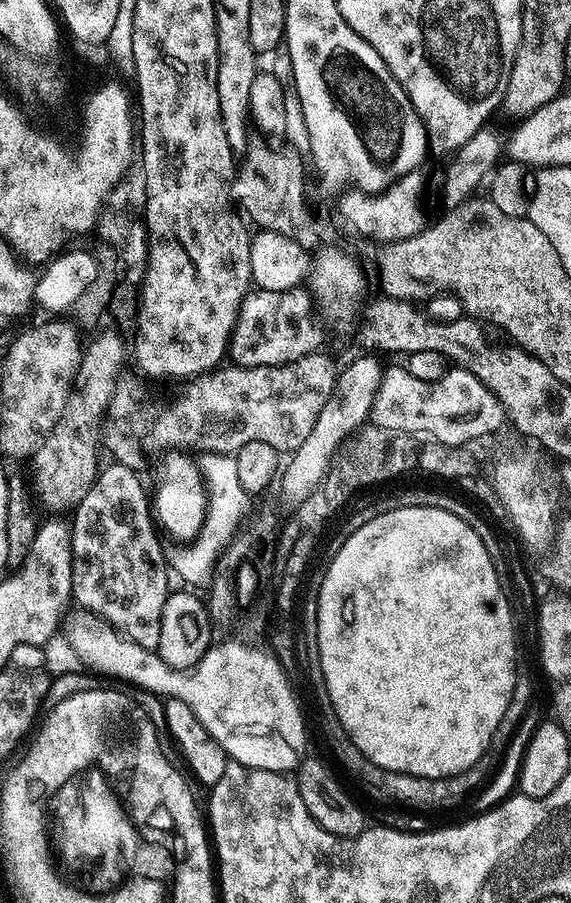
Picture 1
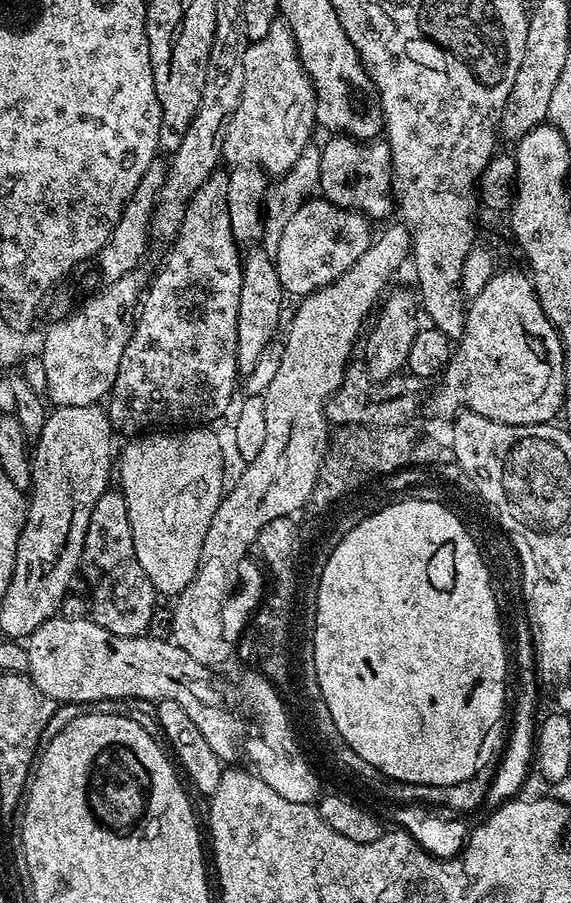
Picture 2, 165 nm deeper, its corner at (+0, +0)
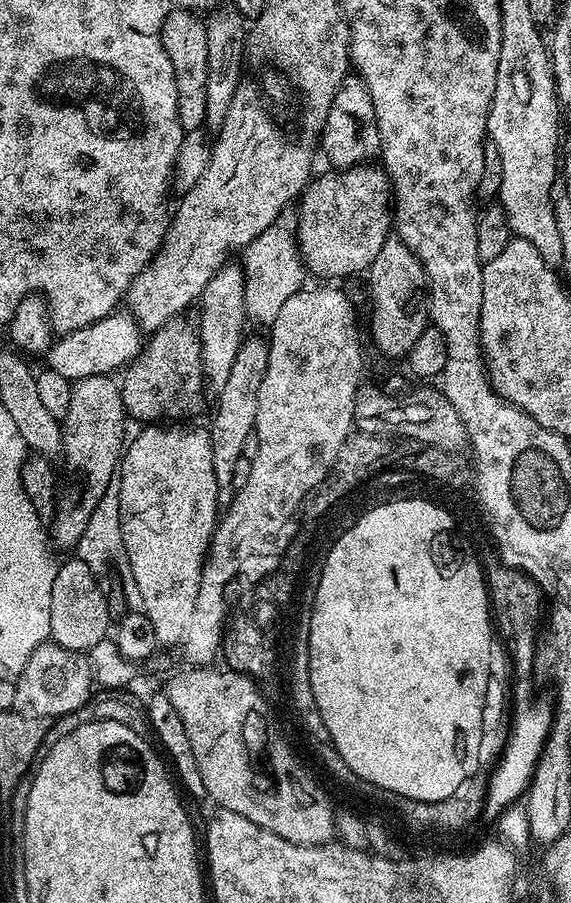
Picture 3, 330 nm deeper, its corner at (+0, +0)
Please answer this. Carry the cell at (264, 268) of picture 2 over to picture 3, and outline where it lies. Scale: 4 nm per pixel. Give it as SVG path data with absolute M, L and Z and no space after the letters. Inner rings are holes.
M256 336L245 337L236 358L234 358L228 380L224 383L224 388L218 391L218 404L214 414L214 422L209 427L209 433L212 438L215 472L217 474L217 502L220 506L227 506L232 503L234 495L232 463L239 456L244 455L246 438L253 435L255 431L258 414L258 393L268 369L268 345L269 343L265 339L263 341Z

